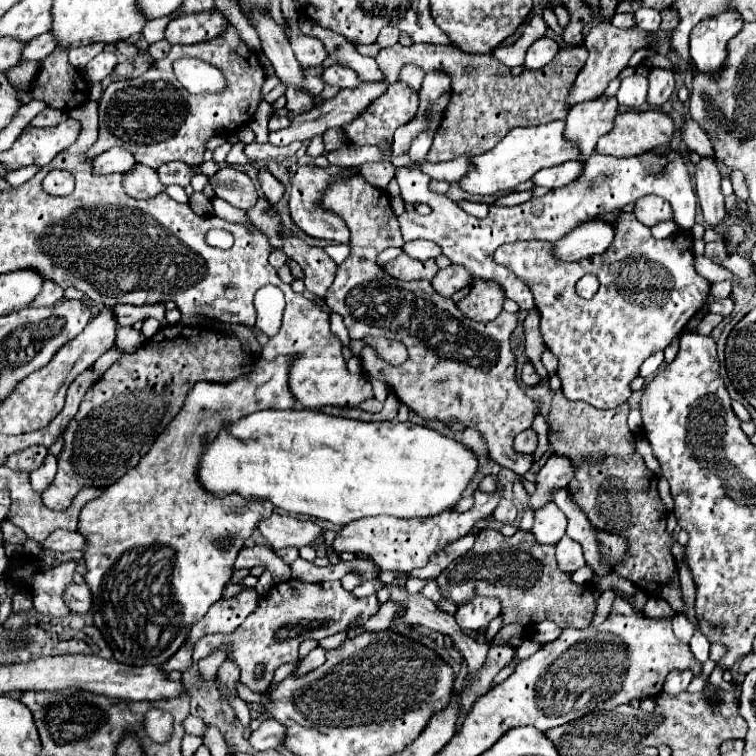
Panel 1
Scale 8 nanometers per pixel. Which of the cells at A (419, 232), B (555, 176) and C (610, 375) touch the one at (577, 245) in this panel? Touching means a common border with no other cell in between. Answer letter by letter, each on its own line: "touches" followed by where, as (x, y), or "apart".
A: touches (572, 230)
B: apart
C: touches (587, 256)

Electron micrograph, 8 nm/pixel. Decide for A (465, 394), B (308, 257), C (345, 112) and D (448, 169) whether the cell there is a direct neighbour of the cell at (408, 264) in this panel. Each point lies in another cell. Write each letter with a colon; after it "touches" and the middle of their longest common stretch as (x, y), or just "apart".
A: touches (403, 280)
B: apart
C: apart
D: apart

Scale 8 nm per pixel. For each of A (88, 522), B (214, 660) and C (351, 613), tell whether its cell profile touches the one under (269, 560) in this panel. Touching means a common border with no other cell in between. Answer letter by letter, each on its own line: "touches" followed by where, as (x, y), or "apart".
A: touches (236, 557)
B: apart
C: touches (281, 581)

